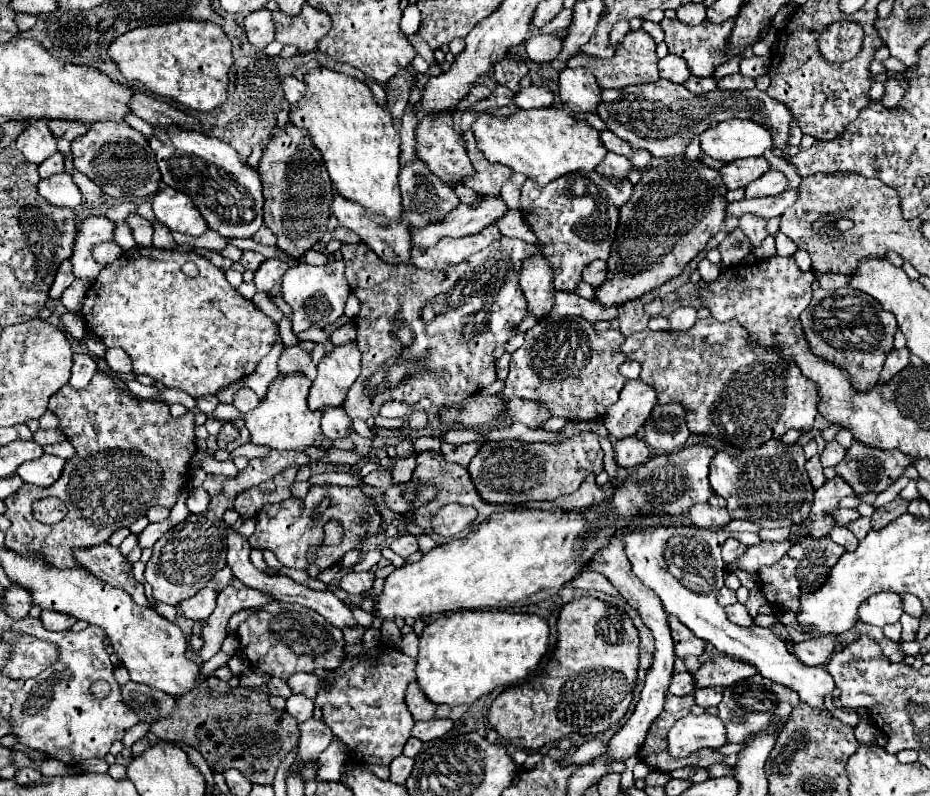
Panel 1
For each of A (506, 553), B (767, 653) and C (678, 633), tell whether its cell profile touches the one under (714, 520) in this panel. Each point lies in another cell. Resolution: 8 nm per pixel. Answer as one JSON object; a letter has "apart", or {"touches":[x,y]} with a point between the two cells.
{"A":{"touches":[695,505]},"B":{"touches":[707,529]},"C":"apart"}

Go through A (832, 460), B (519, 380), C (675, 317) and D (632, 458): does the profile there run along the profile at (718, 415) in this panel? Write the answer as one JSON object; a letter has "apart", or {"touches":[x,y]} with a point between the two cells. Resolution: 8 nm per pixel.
{"A":"apart","B":{"touches":[623,349]},"C":{"touches":[683,332]},"D":"apart"}

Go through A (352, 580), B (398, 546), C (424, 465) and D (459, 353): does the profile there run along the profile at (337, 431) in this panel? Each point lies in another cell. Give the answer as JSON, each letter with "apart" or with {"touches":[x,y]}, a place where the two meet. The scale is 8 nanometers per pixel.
{"A":"apart","B":"apart","C":"apart","D":{"touches":[346,412]}}

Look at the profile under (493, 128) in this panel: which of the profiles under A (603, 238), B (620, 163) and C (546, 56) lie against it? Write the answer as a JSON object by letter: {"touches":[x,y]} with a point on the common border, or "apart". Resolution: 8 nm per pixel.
{"A":{"touches":[558,177]},"B":{"touches":[601,160]},"C":"apart"}

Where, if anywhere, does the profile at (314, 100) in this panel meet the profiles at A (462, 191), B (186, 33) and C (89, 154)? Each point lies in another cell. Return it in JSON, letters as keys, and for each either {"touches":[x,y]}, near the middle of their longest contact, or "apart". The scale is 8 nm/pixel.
{"A":"apart","B":"apart","C":"apart"}

